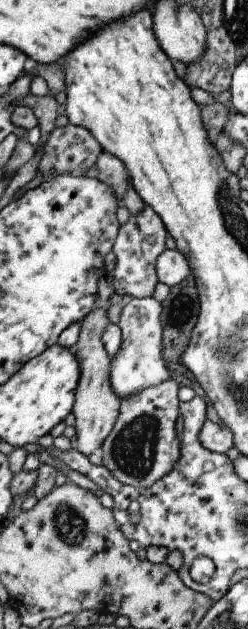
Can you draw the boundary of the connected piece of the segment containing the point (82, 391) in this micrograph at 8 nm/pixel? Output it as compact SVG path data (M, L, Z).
M106 274L99 278L99 282L97 282L98 304L80 322L80 332L73 347L75 360L79 363L79 380L77 380L71 410L73 417L75 417L75 449L87 458L90 454L99 452L103 440L109 436L109 432L119 416L120 400L111 392L111 386L107 382L110 357L101 344L101 334L103 334L105 326L110 324L107 319L107 308L110 306L109 296L114 293L110 282L111 278Z

